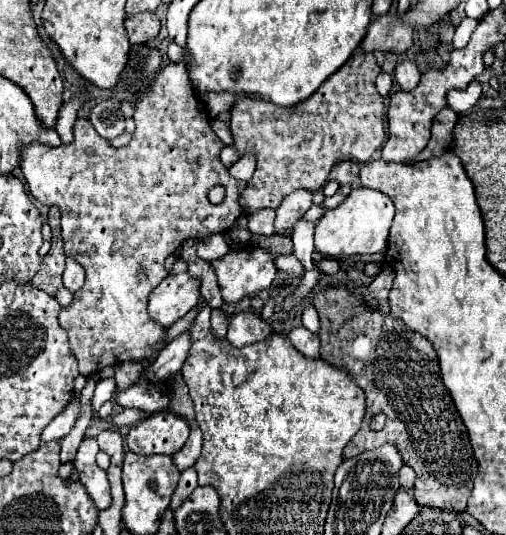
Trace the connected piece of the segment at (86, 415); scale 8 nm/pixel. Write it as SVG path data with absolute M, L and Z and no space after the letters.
M83 410L83 414L79 416L79 420L77 420L77 424L73 426L73 430L61 440L61 462L65 462L65 460L73 460L75 458L75 454L77 454L77 448L79 448L79 442L83 440L83 436L85 436L85 430L87 430L87 426L89 426L89 422L91 422L91 418L93 418L93 414L91 414L91 410Z

